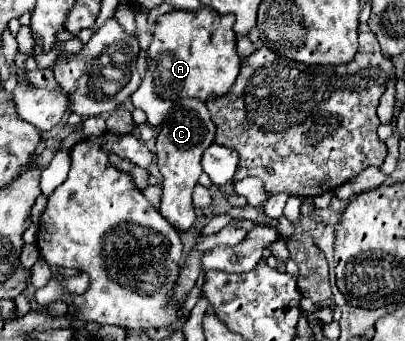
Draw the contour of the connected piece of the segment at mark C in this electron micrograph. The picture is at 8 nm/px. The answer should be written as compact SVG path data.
M183 99L175 103L175 107L167 113L165 121L159 127L157 141L155 141L155 159L157 159L159 173L163 175L163 183L161 183L163 195L161 195L159 211L179 231L187 231L195 223L191 193L193 187L197 185L199 175L203 173L201 155L213 143L213 137L215 137L215 125L201 99Z

